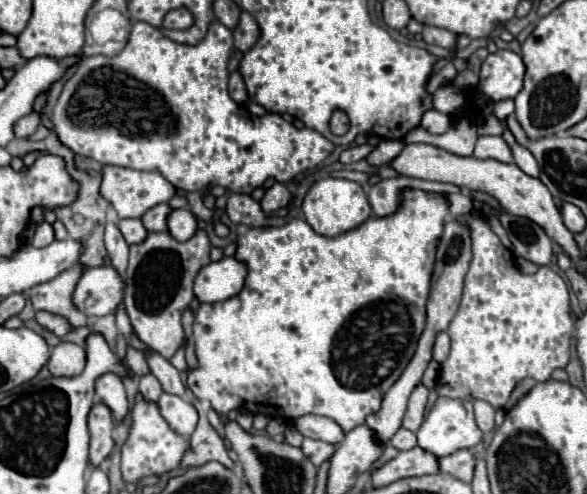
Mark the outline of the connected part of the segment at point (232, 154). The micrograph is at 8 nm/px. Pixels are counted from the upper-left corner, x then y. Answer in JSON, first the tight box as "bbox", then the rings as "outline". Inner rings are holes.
{"bbox":[52,20,334,194],"outline":[[[214,20],[206,32],[206,36],[190,46],[190,44],[178,44],[170,38],[166,38],[158,28],[152,28],[150,24],[146,22],[136,22],[132,26],[132,32],[130,32],[130,40],[126,44],[126,48],[108,58],[108,56],[88,56],[88,58],[82,58],[76,72],[72,74],[72,78],[64,84],[62,88],[62,98],[58,98],[56,106],[54,106],[54,112],[52,112],[52,122],[54,122],[54,130],[56,134],[60,136],[60,140],[76,154],[80,156],[88,156],[88,158],[94,158],[98,160],[100,164],[112,164],[112,166],[126,166],[126,168],[134,168],[134,170],[158,170],[162,172],[162,176],[172,182],[178,190],[186,190],[186,192],[194,192],[194,190],[204,190],[208,188],[210,184],[220,184],[224,186],[226,190],[230,192],[240,192],[240,194],[250,194],[254,188],[262,186],[268,178],[274,178],[276,182],[290,182],[296,174],[300,174],[302,170],[308,170],[308,168],[316,168],[316,166],[322,163],[324,158],[330,156],[330,152],[334,150],[334,144],[324,138],[320,132],[312,130],[312,128],[296,128],[294,124],[286,122],[280,114],[274,114],[274,112],[268,112],[264,116],[254,116],[250,114],[244,106],[236,104],[230,96],[228,96],[228,58],[230,58],[230,52],[232,52],[232,30],[226,28],[222,22]]]}

